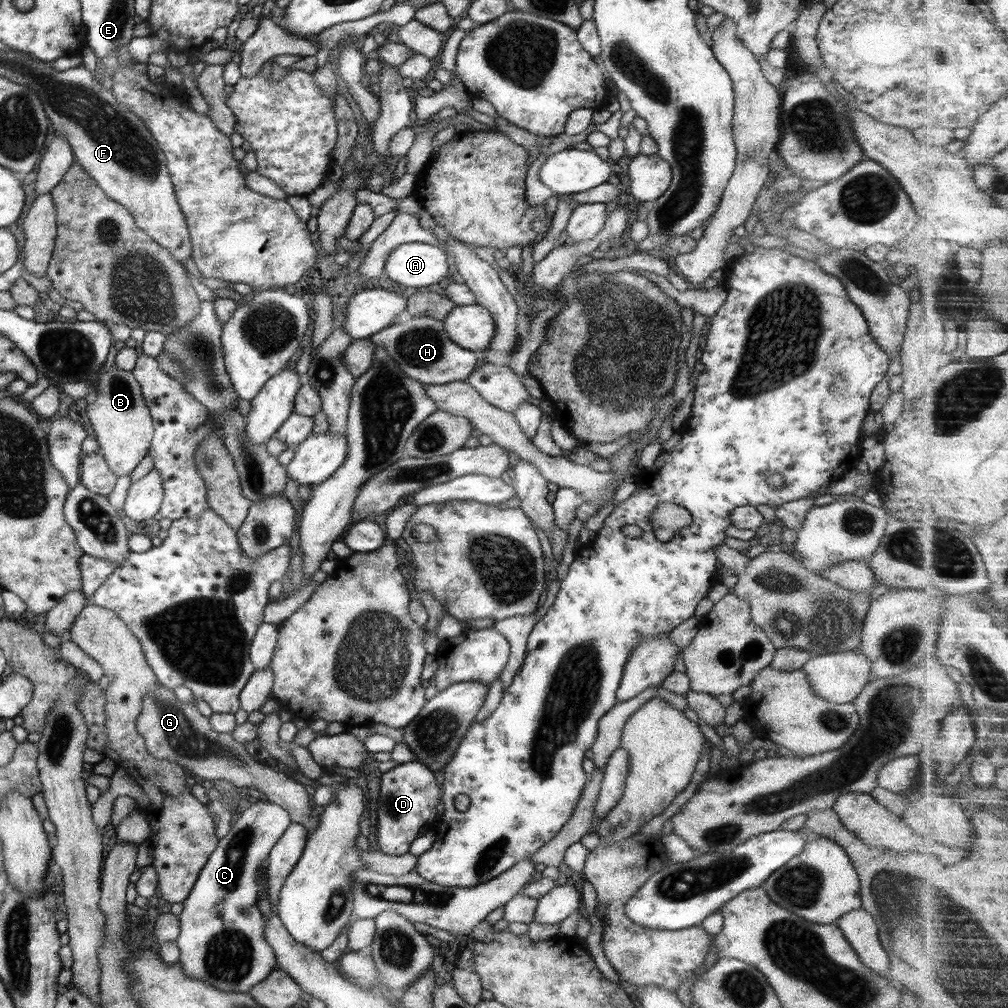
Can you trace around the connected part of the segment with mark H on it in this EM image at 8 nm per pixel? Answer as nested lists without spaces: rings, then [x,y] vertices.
[[[410,316],[404,323],[390,324],[372,340],[388,352],[406,376],[423,385],[466,381],[476,369],[476,354],[454,344],[446,334],[443,320],[430,316]]]

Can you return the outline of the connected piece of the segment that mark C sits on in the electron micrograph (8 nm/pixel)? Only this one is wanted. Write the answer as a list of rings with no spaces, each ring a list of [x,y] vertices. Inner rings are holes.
[[[260,801],[251,805],[232,823],[230,833],[218,841],[214,852],[199,872],[190,894],[183,902],[184,908],[179,917],[180,934],[177,936],[180,950],[179,961],[188,976],[204,981],[211,987],[224,992],[243,992],[262,982],[277,968],[274,949],[265,937],[265,920],[258,909],[257,874],[265,865],[274,845],[293,822],[286,810],[269,801]]]

